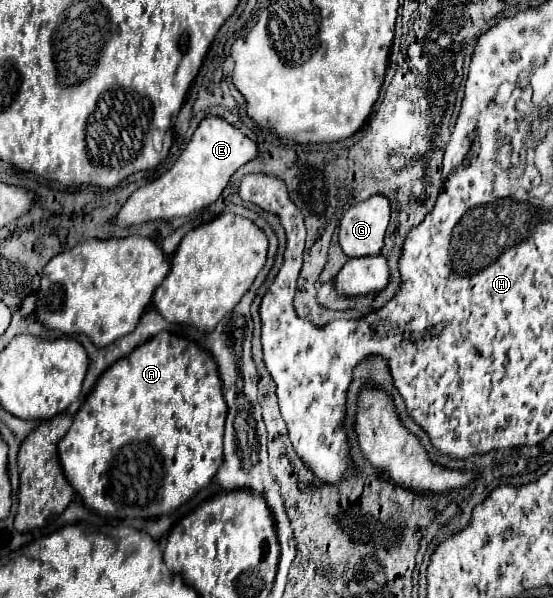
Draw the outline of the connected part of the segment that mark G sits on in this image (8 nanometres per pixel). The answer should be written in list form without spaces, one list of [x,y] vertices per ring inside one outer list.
[[[371,196],[351,206],[341,218],[341,248],[349,258],[379,254],[389,224],[389,200]]]

